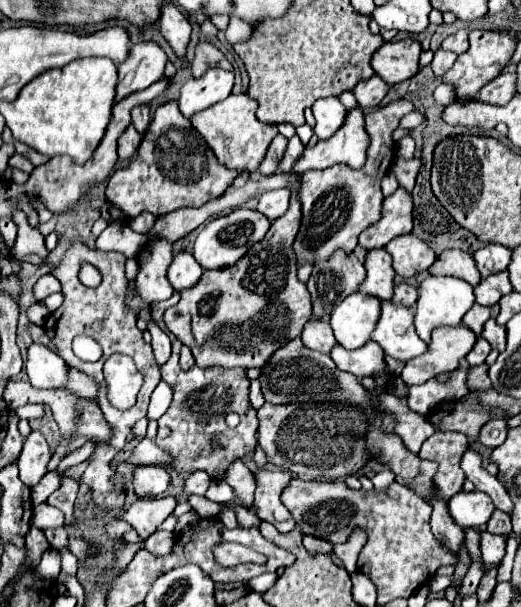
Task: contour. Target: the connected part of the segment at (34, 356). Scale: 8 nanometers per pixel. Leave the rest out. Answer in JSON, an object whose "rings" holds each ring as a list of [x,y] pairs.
{"rings":[[[32,343],[28,347],[26,371],[36,389],[66,389],[68,365],[54,351]]]}

